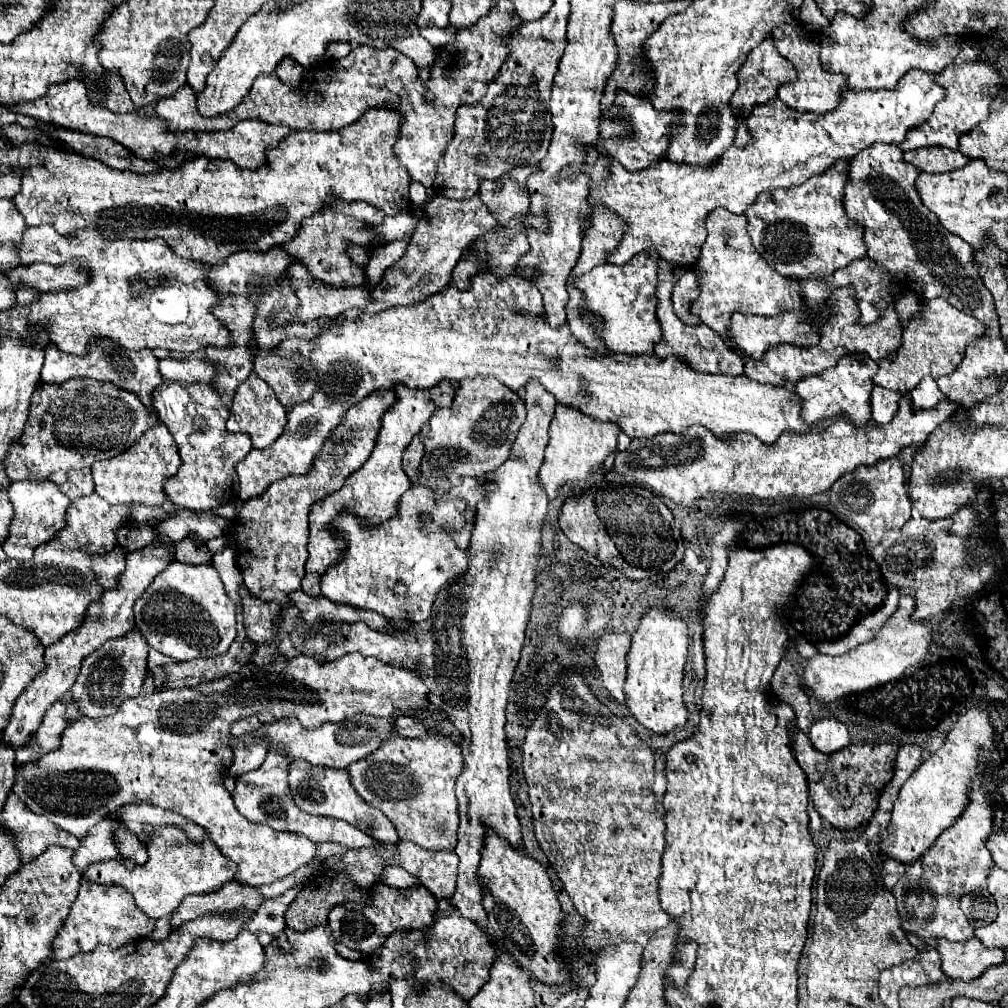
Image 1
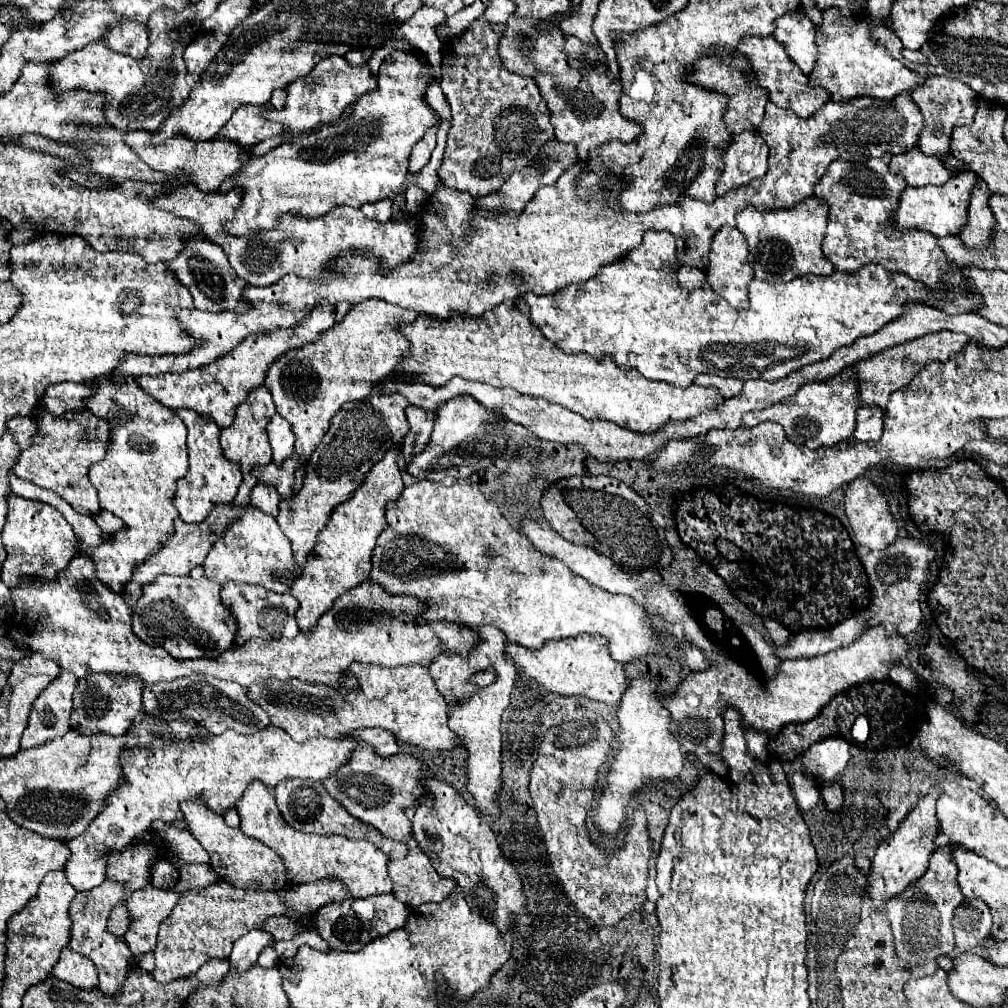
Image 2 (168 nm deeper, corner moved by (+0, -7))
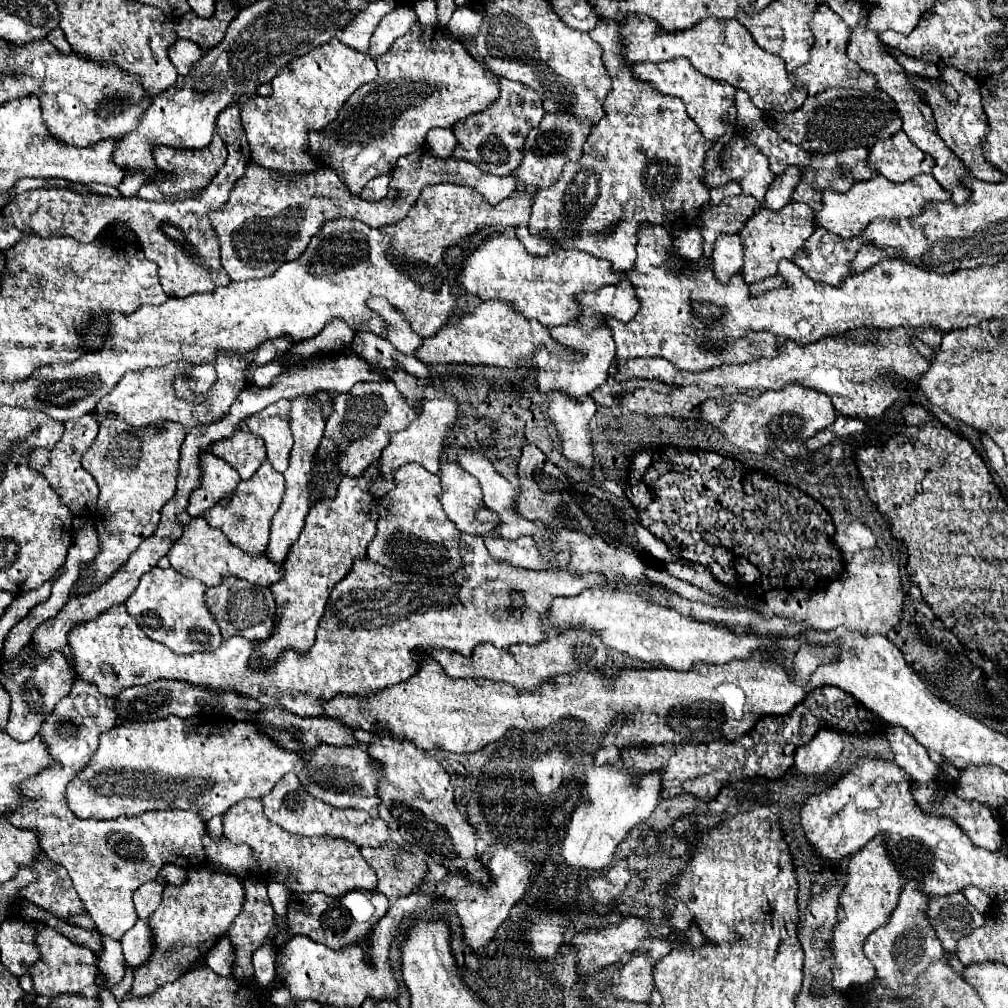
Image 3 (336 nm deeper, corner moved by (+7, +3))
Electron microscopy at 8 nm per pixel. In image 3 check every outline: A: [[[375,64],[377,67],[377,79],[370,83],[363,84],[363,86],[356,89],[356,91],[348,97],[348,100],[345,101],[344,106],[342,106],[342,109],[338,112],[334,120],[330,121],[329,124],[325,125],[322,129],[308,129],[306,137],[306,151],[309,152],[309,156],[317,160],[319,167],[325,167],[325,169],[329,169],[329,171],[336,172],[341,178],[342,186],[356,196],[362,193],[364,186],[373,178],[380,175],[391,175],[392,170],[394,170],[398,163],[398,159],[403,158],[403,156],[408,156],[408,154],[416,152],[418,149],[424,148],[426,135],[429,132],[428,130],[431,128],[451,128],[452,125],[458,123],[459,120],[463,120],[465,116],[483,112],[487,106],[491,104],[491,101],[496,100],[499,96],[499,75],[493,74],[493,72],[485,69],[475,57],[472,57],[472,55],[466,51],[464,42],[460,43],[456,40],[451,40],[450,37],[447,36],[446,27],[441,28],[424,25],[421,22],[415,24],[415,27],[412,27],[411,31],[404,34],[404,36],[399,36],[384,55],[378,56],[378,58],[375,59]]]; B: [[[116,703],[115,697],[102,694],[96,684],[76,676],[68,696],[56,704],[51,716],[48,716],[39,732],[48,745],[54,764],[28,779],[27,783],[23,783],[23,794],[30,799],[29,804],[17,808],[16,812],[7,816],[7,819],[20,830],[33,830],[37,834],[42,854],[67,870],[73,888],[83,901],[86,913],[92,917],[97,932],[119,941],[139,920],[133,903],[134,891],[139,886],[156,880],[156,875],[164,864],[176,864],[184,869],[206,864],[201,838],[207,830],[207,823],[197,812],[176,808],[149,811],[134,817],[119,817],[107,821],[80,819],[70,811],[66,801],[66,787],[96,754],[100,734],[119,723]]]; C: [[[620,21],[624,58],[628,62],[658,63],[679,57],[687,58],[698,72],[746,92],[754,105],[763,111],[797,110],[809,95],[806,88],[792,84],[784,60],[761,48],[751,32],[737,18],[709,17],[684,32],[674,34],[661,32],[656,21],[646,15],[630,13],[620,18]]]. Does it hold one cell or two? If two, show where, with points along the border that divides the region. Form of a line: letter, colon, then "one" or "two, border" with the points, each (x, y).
A: one
B: one
C: one

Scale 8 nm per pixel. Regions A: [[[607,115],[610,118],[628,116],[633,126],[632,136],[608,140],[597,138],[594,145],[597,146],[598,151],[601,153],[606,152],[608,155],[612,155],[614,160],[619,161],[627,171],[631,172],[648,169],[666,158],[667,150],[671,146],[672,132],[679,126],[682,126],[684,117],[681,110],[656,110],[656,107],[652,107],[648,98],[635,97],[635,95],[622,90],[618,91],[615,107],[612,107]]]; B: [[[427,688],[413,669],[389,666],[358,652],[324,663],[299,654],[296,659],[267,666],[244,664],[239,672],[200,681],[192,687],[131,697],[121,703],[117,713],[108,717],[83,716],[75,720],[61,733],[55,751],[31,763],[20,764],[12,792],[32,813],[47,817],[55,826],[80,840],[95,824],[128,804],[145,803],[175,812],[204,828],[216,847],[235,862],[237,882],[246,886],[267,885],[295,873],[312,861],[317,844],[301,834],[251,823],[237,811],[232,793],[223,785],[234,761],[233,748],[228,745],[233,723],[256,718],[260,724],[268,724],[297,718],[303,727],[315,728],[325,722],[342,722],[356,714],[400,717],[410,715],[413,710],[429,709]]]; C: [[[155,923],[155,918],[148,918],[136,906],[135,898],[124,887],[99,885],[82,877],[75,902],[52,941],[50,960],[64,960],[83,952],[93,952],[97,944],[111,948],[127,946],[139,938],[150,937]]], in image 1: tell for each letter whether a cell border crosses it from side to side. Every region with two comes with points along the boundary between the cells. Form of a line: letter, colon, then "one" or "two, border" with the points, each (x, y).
A: one
B: one
C: one

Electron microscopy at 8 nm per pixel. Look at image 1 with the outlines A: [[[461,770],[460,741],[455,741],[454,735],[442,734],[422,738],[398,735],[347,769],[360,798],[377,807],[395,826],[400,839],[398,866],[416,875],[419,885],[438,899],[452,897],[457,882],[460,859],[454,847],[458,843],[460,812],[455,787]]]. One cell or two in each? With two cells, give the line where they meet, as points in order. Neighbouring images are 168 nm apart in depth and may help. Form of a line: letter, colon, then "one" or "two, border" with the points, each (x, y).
A: two, border (400, 840), (412, 841), (430, 850), (453, 850)

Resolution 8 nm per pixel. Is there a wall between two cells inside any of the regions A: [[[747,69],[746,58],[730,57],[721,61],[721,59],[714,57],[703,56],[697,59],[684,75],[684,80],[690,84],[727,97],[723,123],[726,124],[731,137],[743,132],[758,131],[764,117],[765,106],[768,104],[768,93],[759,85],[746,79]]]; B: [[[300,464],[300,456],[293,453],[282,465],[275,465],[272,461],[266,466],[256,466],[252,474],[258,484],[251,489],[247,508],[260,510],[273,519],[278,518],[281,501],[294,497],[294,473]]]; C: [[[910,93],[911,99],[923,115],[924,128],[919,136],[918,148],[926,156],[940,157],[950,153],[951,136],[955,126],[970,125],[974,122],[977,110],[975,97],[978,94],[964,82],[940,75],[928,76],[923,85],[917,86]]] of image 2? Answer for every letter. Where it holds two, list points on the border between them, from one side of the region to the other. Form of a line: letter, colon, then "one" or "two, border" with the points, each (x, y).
A: one
B: two, border (258, 483), (269, 483), (284, 498)
C: one

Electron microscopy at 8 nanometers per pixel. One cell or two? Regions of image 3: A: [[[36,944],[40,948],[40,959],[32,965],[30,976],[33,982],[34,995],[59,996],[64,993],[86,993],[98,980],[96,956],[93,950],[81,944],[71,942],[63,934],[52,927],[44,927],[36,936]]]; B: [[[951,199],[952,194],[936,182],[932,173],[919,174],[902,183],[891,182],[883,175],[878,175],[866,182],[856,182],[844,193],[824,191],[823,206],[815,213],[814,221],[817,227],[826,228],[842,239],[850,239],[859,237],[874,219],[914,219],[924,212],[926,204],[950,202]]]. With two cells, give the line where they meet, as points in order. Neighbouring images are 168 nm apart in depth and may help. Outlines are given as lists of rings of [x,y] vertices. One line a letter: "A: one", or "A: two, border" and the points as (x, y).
A: one
B: one

